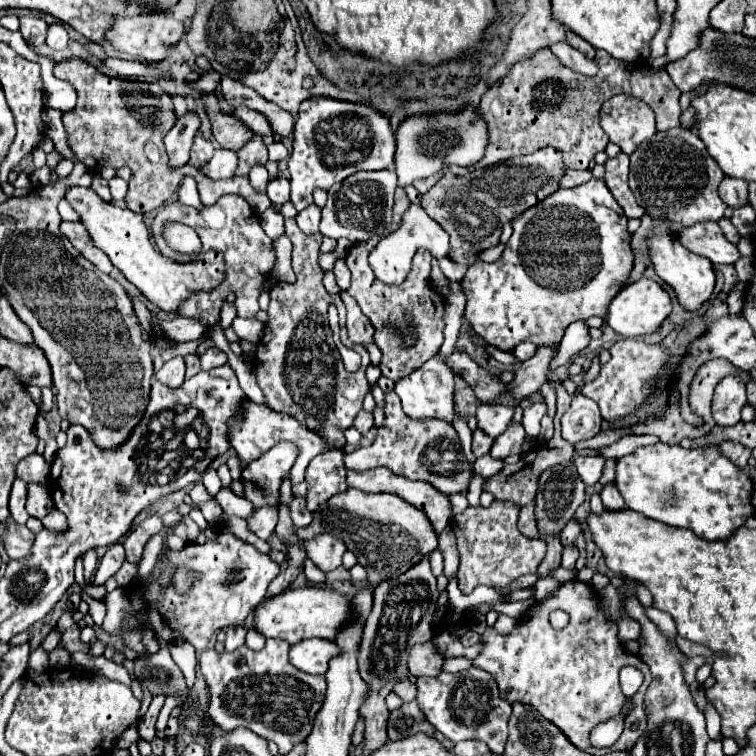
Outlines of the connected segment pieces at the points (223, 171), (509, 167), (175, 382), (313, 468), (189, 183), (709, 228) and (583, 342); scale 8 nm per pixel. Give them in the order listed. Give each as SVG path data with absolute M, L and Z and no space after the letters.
M216 149L214 157L202 167L202 173L210 179L230 179L236 165L236 153L228 149Z
M542 149L532 155L512 157L498 165L472 171L464 177L450 173L450 179L442 177L428 193L420 197L420 205L450 235L448 257L456 263L472 265L478 261L478 251L498 245L504 223L552 195L560 187L560 179L564 175L566 165L562 161L562 153L558 149Z
M174 357L174 359L166 361L164 367L154 373L154 377L162 385L168 385L172 389L182 387L182 381L184 381L184 359L182 357Z
M334 449L320 453L316 459L308 463L306 469L306 503L312 513L320 509L332 495L348 489L346 485L346 469L342 465L344 453Z
M184 177L182 179L182 185L178 189L178 199L180 199L180 203L184 203L188 207L194 207L194 209L202 209L204 207L202 201L200 201L194 177Z
M710 221L708 225L686 227L684 231L680 231L678 239L686 249L710 259L714 265L716 263L732 265L740 259L736 245L726 241L718 223L714 223L714 221Z
M584 321L570 323L566 327L566 333L560 341L554 359L551 362L550 370L555 370L568 363L580 351L588 347L590 335L588 335L588 325Z

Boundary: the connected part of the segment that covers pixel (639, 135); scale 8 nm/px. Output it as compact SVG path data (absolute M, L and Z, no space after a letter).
M616 95L602 107L602 129L626 155L656 133L656 117L648 117L648 105L636 97Z

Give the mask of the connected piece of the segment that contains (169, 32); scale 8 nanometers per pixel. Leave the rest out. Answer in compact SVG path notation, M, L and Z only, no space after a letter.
M164 11L150 15L134 15L134 17L114 17L112 31L106 33L106 41L120 53L132 55L136 61L160 63L168 59L168 47L176 45L184 37L184 23L176 21L172 15Z

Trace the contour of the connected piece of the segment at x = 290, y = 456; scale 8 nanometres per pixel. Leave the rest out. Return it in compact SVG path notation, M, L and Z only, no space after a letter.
M282 441L246 467L246 471L242 473L242 483L246 499L252 501L256 509L262 505L278 505L280 483L292 469L296 457L298 447L290 441Z

